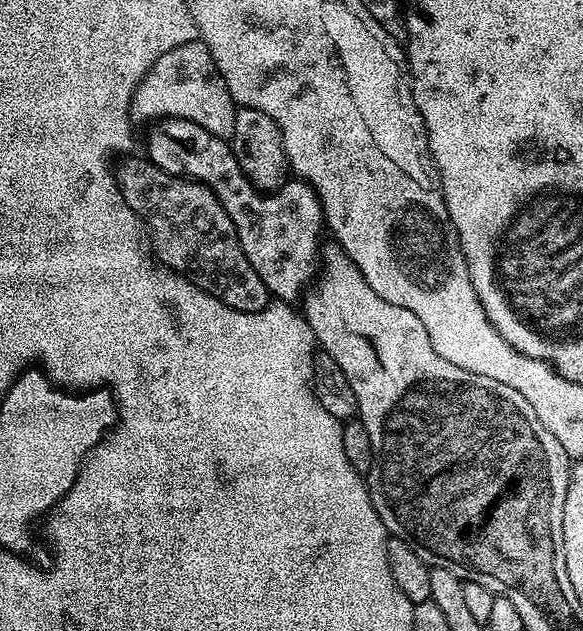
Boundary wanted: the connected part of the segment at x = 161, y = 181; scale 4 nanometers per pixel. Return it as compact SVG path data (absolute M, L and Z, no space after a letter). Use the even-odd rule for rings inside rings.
M132 156L125 158L130 160L116 165L117 185L127 206L135 210L135 214L145 225L157 259L173 271L180 272L192 284L198 284L200 288L207 290L207 294L219 298L219 302L223 302L228 308L240 312L255 312L267 307L271 303L269 291L263 286L263 278L259 278L255 266L247 262L247 254L243 254L243 246L239 242L235 226L214 192L207 185L199 184L196 180L167 174L148 158L140 160L139 157Z

